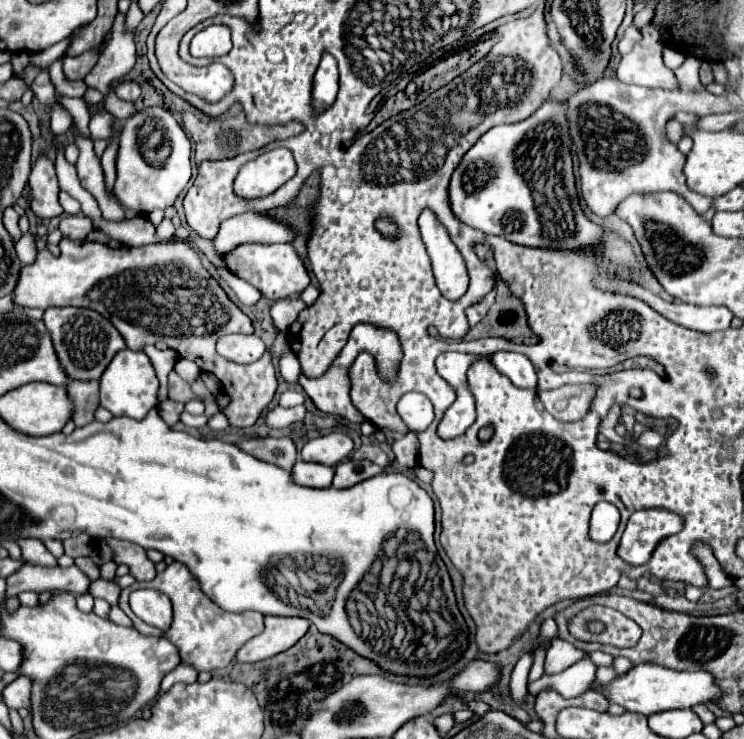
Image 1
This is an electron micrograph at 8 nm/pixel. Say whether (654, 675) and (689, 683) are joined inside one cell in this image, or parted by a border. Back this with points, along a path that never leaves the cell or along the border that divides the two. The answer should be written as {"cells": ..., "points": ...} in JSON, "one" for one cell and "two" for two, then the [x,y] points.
{"cells":"one","points":[[672,683]]}

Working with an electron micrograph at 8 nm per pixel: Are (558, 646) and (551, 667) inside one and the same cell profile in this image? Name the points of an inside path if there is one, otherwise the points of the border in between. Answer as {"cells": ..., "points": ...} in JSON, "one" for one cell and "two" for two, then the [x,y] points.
{"cells":"one","points":[[558,657]]}

